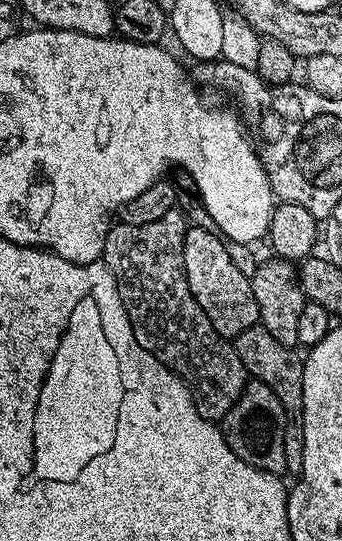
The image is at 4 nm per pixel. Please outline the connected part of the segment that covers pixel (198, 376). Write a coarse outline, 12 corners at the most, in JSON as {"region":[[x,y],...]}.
{"region":[[119,221],[100,258],[138,347],[217,423],[248,375],[190,295],[180,226]]}

